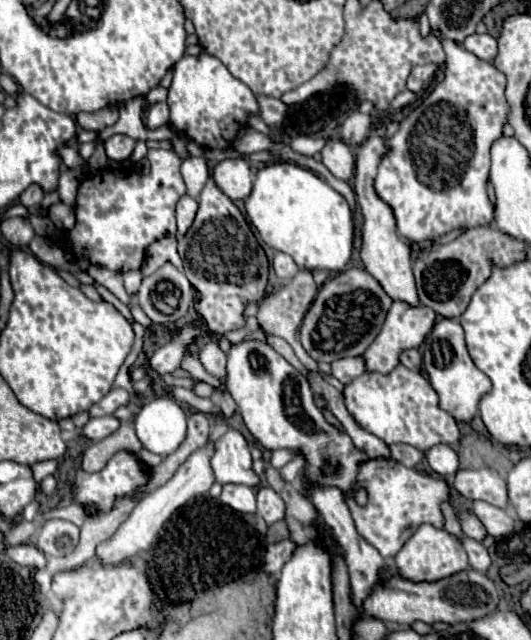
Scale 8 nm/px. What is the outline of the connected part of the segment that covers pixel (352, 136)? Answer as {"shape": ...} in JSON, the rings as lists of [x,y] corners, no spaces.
{"shape":[[[352,111],[352,113],[344,119],[344,123],[342,123],[342,127],[340,127],[340,135],[342,135],[342,139],[348,141],[350,145],[356,145],[356,143],[360,143],[360,141],[368,135],[370,123],[372,123],[370,115],[360,113],[360,111]]]}

